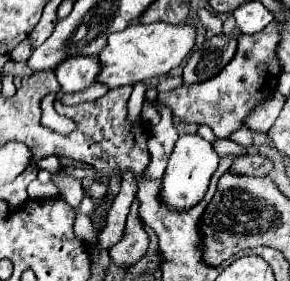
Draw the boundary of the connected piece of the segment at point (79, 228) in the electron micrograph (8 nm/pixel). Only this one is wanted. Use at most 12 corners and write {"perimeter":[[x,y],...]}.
{"perimeter":[[76,213],[74,232],[85,243],[97,243],[91,218]]}

